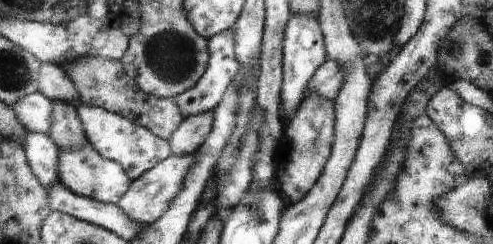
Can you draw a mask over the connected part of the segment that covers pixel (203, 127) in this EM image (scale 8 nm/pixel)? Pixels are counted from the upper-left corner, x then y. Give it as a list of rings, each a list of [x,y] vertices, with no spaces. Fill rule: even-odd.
[[[214,110],[200,112],[194,116],[184,117],[178,130],[167,141],[170,144],[172,154],[194,154],[201,148],[210,130],[213,129]]]

